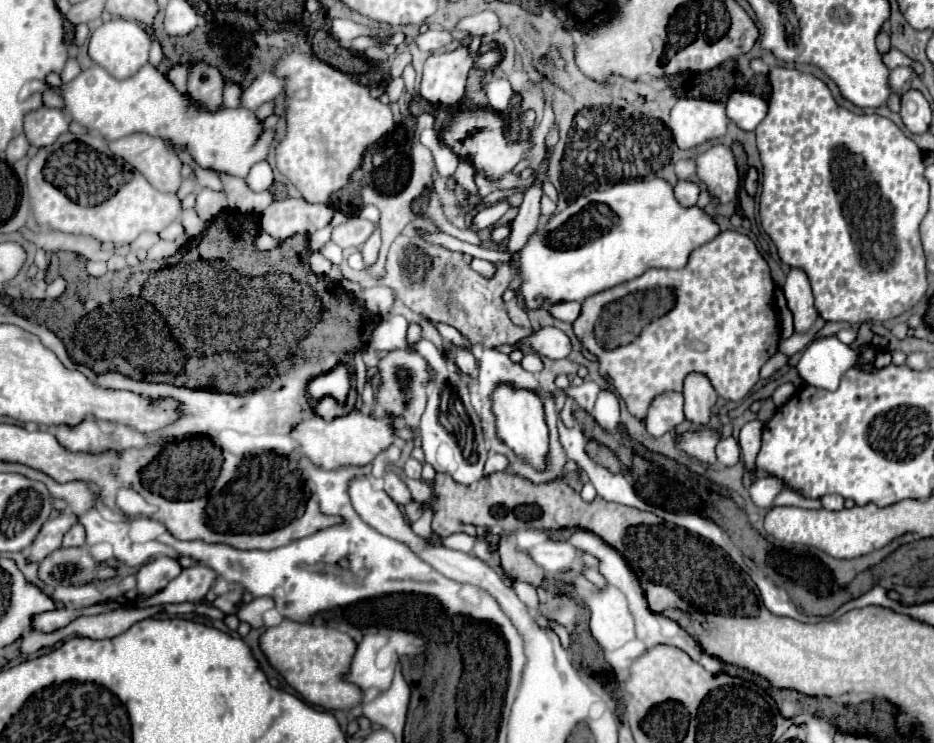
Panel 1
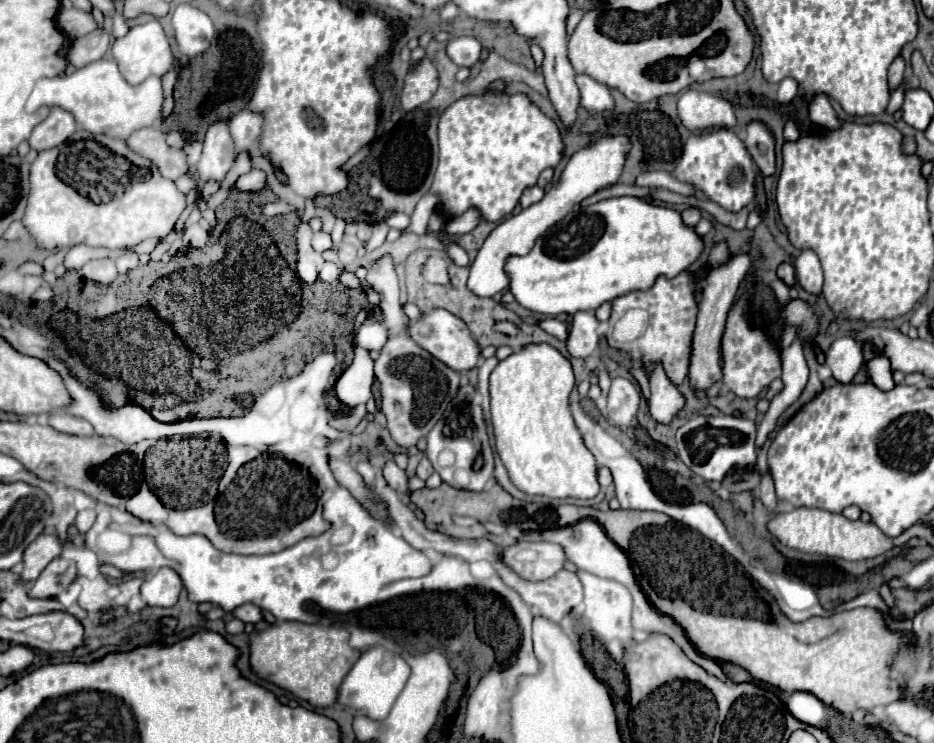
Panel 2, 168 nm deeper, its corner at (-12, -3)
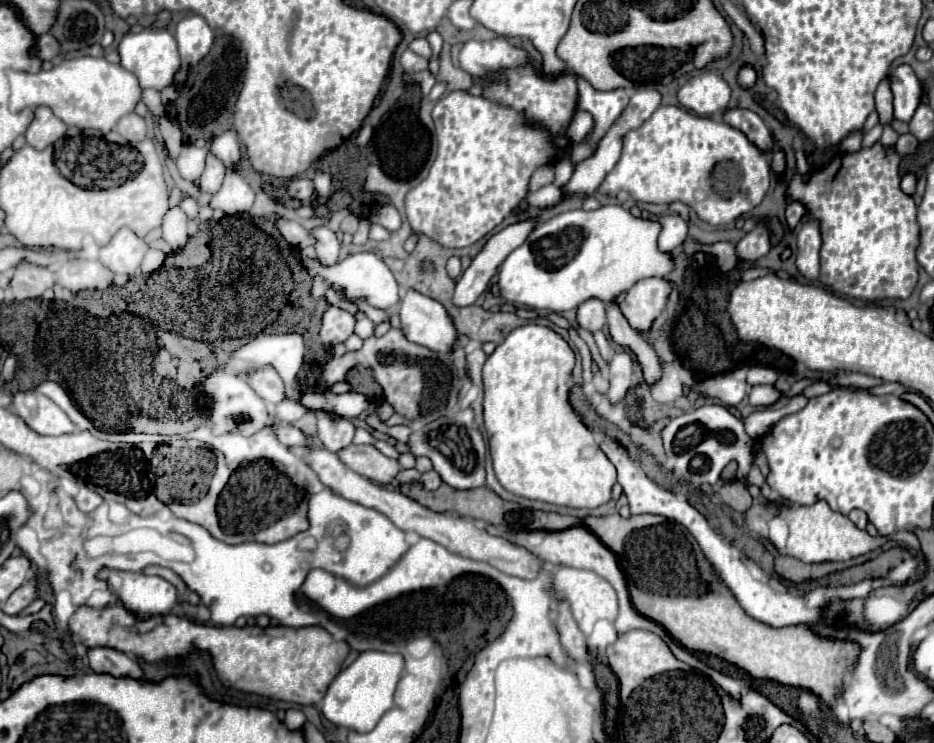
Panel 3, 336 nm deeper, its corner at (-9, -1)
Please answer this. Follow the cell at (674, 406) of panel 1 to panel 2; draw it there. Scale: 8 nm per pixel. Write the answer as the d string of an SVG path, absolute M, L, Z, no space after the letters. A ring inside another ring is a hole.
M654 365L654 371L650 375L650 391L652 391L652 397L650 397L650 405L652 405L652 417L654 421L662 423L662 425L670 425L672 419L684 409L686 405L686 399L684 395L678 391L678 387L674 387L662 365Z

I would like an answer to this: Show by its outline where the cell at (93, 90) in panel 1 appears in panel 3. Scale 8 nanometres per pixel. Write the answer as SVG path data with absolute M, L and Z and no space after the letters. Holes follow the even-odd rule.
M75 57L65 59L51 69L41 69L39 73L21 73L7 71L9 79L9 111L21 111L27 107L49 107L59 119L69 127L79 129L97 129L101 135L107 134L121 115L127 115L141 101L141 87L137 77L125 71L121 65L109 63L105 57Z

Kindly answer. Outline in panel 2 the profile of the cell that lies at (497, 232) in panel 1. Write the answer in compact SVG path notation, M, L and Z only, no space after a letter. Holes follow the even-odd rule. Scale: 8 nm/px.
M602 135L598 139L596 145L592 147L584 147L578 153L572 155L572 159L568 161L560 181L556 185L552 185L552 189L544 195L542 201L530 205L528 209L522 209L518 215L506 219L504 223L500 223L484 241L484 245L480 247L476 259L470 265L470 279L468 279L468 289L480 297L492 297L498 295L502 291L508 289L510 285L510 275L506 273L504 265L508 261L508 257L512 255L528 255L536 243L536 239L546 233L552 225L556 225L560 219L564 219L574 205L578 205L582 199L586 199L588 195L596 193L598 189L610 187L612 183L616 183L620 169L624 165L626 153L628 153L628 139L620 137L620 135Z

